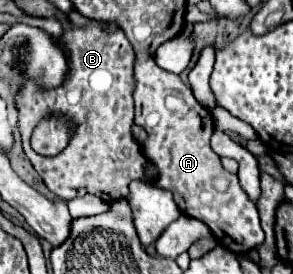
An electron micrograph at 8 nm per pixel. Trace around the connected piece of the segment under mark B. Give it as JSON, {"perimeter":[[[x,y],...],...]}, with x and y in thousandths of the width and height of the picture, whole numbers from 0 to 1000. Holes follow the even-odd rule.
{"perimeter":[[[307,80],[294,95],[246,88],[239,109],[225,109],[205,139],[191,139],[191,161],[212,168],[212,182],[232,212],[232,263],[225,263],[212,314],[150,328],[150,321],[123,314],[116,299],[82,299],[82,314],[68,314],[68,328],[61,328],[55,401],[61,401],[61,474],[75,496],[75,547],[96,569],[96,584],[109,591],[116,620],[150,657],[150,672],[164,679],[164,693],[177,693],[212,730],[239,730],[266,708],[321,708],[321,715],[341,715],[369,745],[389,730],[430,723],[437,672],[451,657],[491,657],[491,664],[505,657],[498,650],[498,577],[485,562],[485,533],[464,518],[464,504],[451,489],[451,453],[457,453],[457,365],[451,365],[457,182],[416,109],[375,117],[362,102],[362,88],[348,88],[348,80]],[[225,321],[239,321],[239,358],[246,358],[246,343],[259,343],[253,380],[246,380],[246,365],[232,365]],[[171,409],[232,409],[239,431],[266,438],[266,467],[259,467],[259,489],[253,489],[239,533],[218,555],[205,555],[184,577],[150,577],[102,540],[96,511],[102,511],[116,453],[130,453],[130,438]]]}

